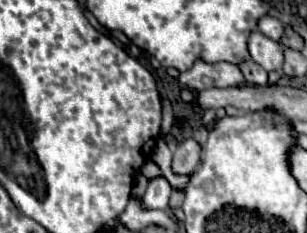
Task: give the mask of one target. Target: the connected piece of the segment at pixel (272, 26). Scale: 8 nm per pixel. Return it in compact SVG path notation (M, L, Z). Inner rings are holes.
M261 16L257 26L271 40L279 40L281 34L283 34L283 24L277 18L273 18L273 16Z

